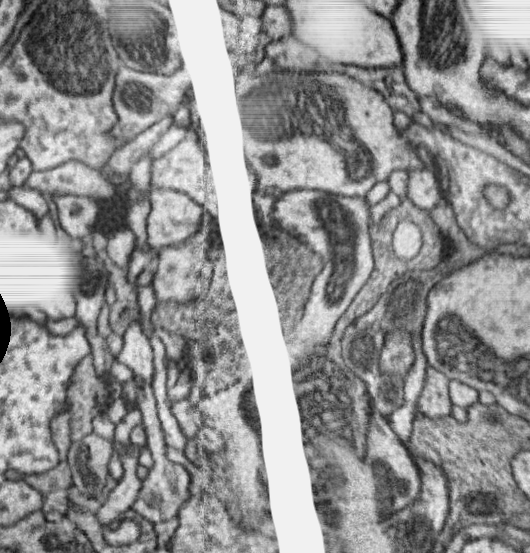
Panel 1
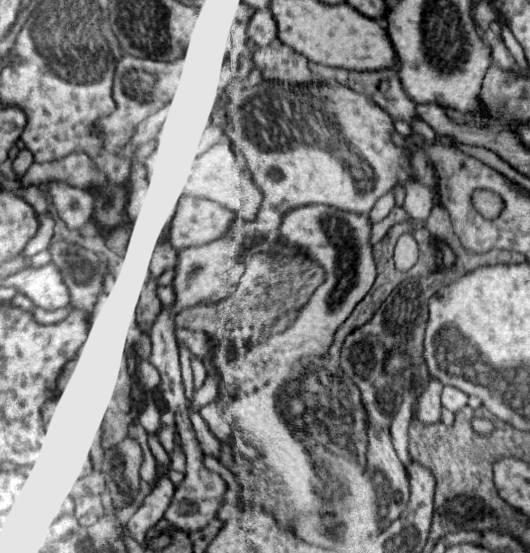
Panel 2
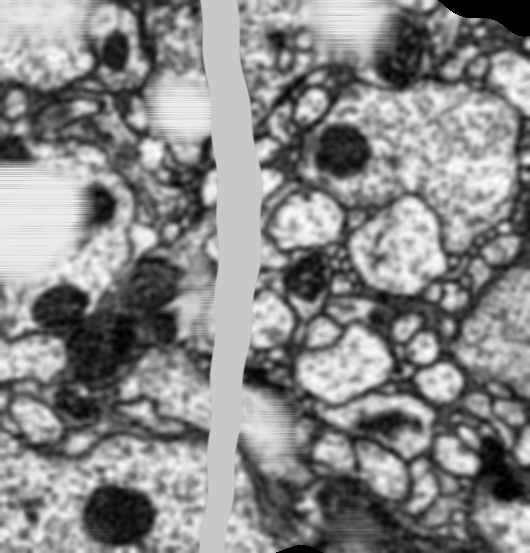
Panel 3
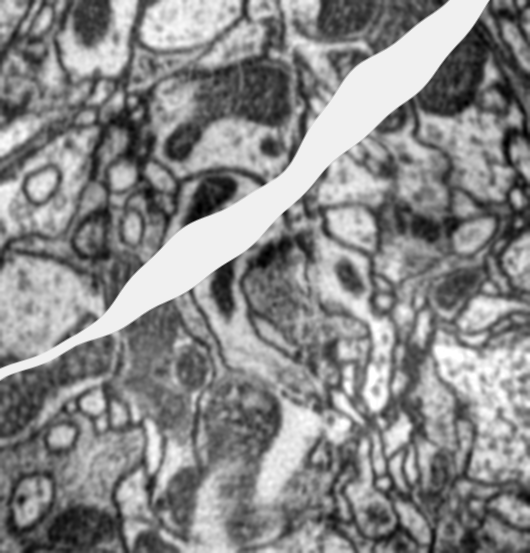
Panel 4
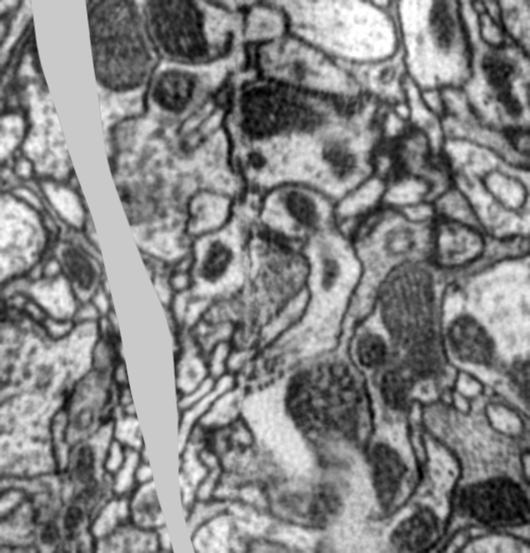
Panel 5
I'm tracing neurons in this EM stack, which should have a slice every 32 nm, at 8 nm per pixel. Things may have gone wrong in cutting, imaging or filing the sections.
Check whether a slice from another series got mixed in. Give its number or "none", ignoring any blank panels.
3

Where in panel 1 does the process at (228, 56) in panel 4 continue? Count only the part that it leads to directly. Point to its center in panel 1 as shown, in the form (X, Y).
(290, 54)

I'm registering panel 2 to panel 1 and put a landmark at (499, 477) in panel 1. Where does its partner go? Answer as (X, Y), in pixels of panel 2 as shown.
(478, 483)

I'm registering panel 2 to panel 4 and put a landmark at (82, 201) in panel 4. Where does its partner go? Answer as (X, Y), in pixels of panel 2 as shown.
(449, 222)

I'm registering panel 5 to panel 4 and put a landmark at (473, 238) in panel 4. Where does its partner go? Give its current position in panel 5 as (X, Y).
(69, 211)

